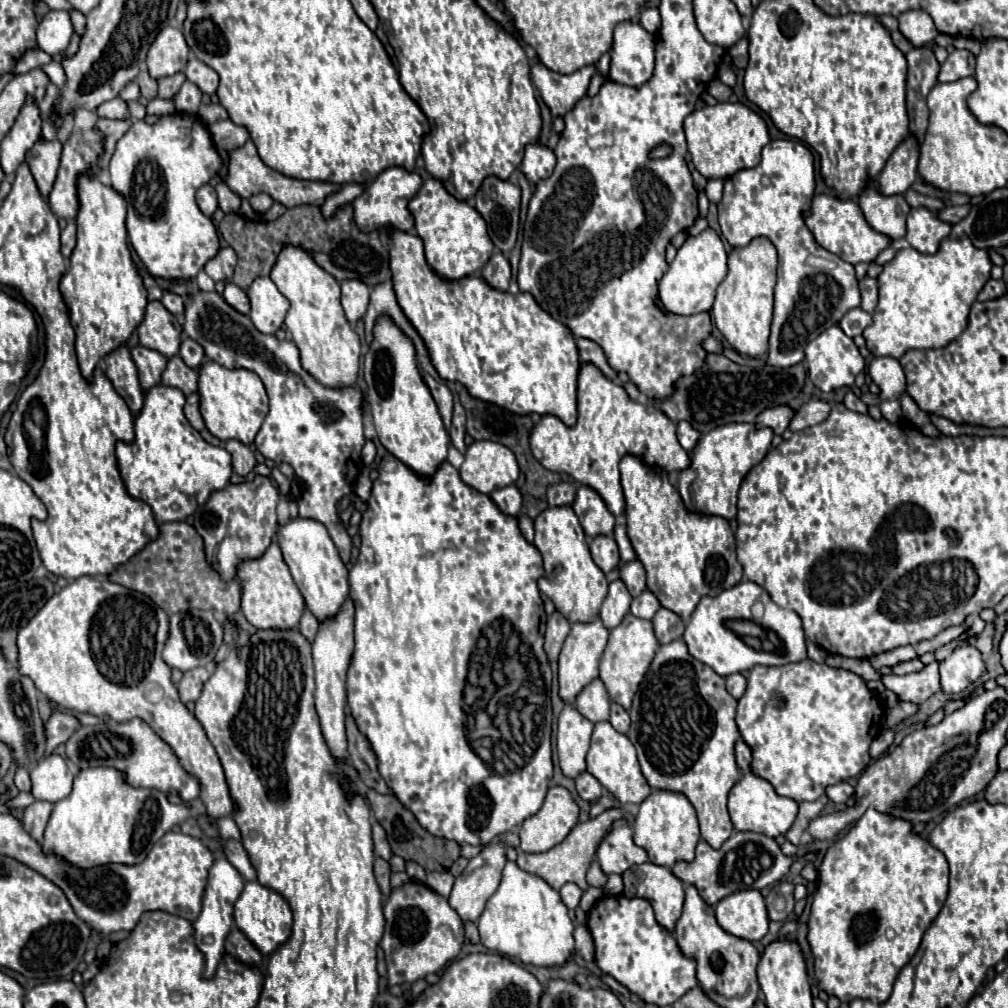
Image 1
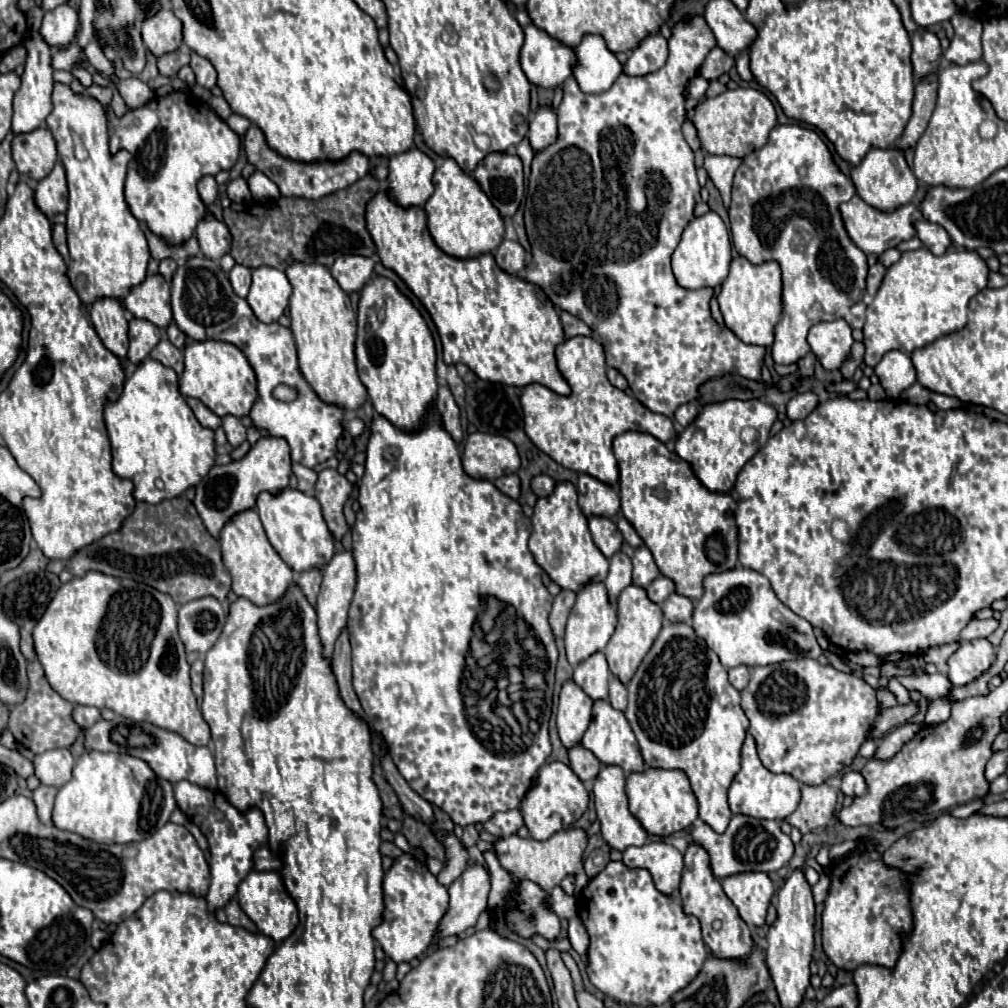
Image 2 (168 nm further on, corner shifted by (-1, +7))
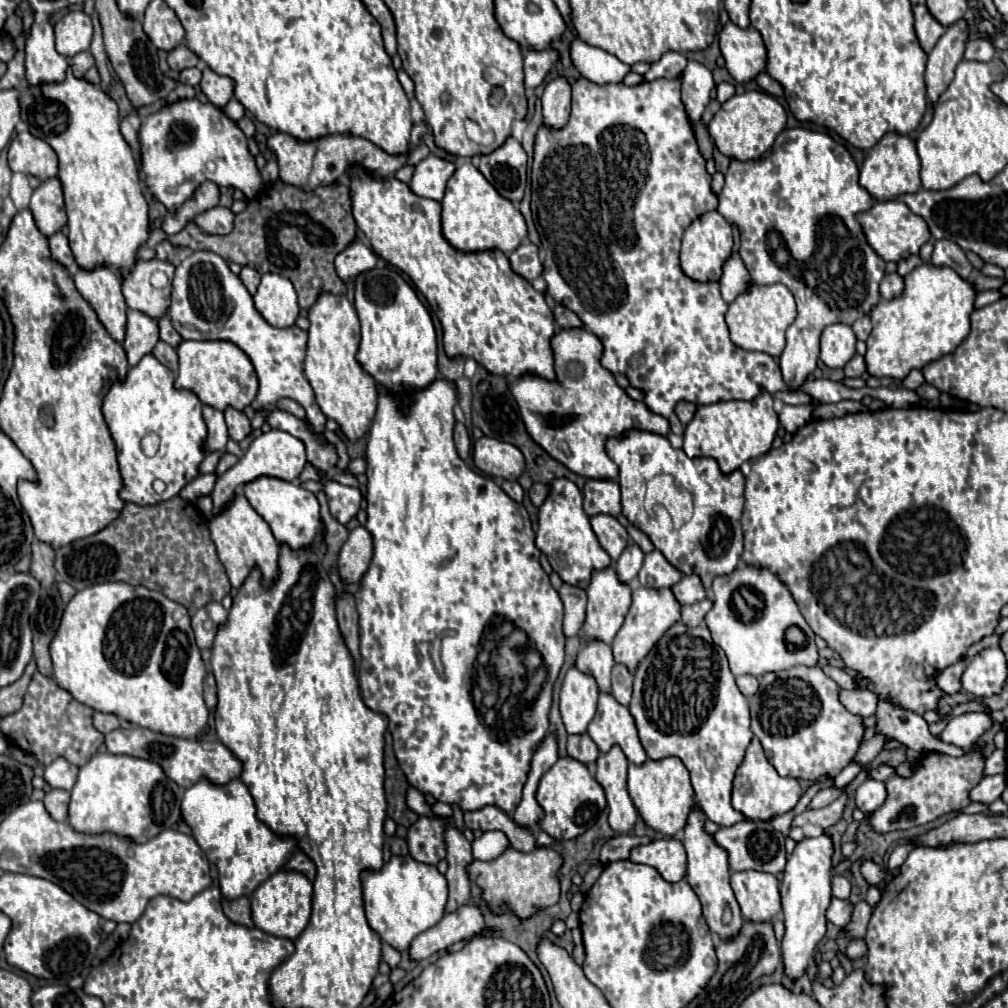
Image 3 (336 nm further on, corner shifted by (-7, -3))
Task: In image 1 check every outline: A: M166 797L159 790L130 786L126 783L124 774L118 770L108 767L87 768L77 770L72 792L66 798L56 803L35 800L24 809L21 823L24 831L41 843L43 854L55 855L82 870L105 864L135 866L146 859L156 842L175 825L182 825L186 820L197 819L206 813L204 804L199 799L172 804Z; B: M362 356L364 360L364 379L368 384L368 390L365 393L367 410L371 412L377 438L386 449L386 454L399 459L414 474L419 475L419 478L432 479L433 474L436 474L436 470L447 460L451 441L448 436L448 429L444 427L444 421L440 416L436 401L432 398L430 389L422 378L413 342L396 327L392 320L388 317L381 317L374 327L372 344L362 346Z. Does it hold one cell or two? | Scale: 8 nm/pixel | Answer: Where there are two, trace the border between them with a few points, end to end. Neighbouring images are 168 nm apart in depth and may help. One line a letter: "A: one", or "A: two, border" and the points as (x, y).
A: two, border (53, 803), (51, 814), (43, 831), (41, 843)
B: one

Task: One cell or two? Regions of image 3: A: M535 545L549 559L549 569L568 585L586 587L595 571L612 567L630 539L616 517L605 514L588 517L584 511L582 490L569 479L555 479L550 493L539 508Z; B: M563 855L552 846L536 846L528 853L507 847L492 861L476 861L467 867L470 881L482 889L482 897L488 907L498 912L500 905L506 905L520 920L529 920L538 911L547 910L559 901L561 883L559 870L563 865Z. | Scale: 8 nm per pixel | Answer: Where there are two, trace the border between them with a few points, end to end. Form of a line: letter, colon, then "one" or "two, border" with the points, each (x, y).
A: two, border (590, 517), (590, 527), (597, 542), (613, 562)
B: one

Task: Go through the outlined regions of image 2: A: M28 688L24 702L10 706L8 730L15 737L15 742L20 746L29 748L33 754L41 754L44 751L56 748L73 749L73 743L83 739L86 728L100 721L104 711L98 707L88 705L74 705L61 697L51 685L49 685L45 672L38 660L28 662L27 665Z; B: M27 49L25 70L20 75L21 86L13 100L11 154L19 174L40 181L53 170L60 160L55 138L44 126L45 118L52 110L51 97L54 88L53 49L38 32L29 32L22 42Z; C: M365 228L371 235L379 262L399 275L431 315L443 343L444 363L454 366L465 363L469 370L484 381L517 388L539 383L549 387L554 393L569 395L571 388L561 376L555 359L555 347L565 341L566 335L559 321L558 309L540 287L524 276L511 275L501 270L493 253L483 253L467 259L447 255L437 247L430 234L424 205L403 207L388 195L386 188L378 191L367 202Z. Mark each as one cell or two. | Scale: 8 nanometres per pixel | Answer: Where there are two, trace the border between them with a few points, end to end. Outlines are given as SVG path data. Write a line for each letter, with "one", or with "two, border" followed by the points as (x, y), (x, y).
A: two, border (75, 705), (71, 716), (78, 725), (85, 728)
B: two, border (43, 126), (41, 125), (26, 132), (17, 132), (15, 134)
C: one

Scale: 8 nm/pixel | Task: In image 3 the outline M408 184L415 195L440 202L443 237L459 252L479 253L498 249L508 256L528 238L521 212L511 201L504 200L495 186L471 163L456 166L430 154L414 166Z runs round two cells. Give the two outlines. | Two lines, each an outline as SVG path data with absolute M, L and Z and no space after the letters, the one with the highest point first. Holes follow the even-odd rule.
M430 154L414 166L411 180L408 181L411 192L419 197L441 202L447 180L451 178L456 165Z
M471 163L456 166L447 180L440 208L443 237L459 252L479 253L498 249L508 256L528 238L526 221L521 212L511 201L504 200L495 186Z

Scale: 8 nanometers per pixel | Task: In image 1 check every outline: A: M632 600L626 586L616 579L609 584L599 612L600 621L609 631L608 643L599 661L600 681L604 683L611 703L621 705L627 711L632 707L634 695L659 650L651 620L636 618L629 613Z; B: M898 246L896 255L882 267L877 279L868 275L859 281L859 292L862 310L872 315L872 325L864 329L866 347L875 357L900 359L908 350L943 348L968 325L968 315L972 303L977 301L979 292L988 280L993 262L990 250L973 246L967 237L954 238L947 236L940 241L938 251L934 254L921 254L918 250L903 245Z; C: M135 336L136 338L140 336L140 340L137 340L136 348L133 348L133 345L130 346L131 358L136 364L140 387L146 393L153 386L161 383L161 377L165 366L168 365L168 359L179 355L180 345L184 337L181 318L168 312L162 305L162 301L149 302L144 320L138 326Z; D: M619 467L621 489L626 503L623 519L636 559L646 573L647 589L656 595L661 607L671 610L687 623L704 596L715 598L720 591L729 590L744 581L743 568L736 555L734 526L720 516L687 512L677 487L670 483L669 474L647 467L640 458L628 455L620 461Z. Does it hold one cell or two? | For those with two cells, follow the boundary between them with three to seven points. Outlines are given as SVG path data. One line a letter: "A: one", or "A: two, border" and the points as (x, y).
A: two, border (629, 613), (617, 626), (609, 631)
B: two, border (877, 279), (878, 298), (872, 315)
C: two, border (137, 343), (159, 351), (167, 359)
D: one

